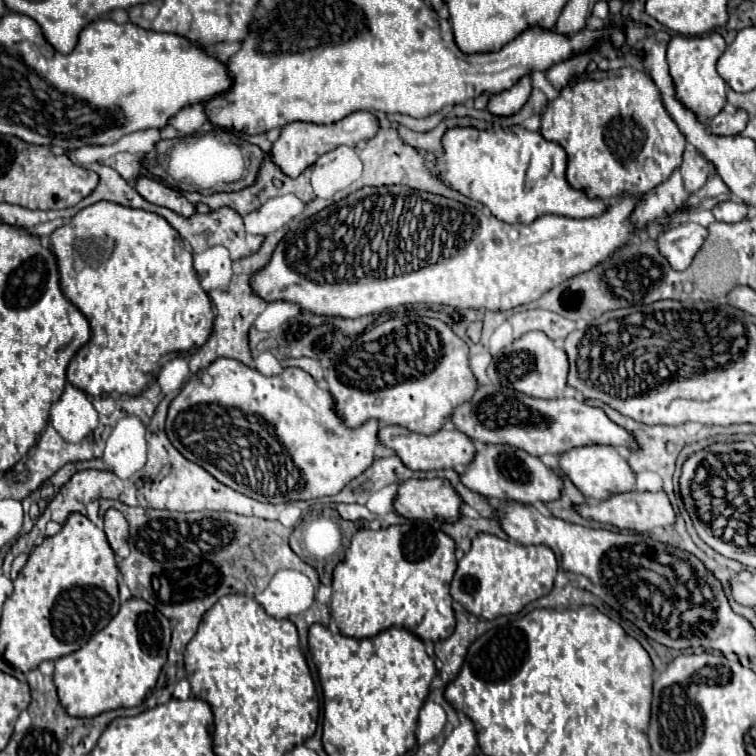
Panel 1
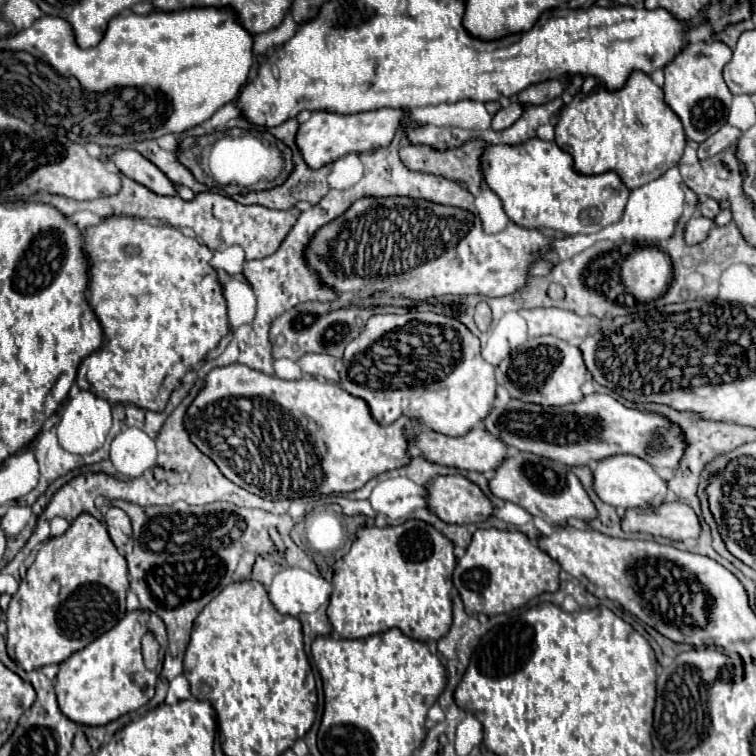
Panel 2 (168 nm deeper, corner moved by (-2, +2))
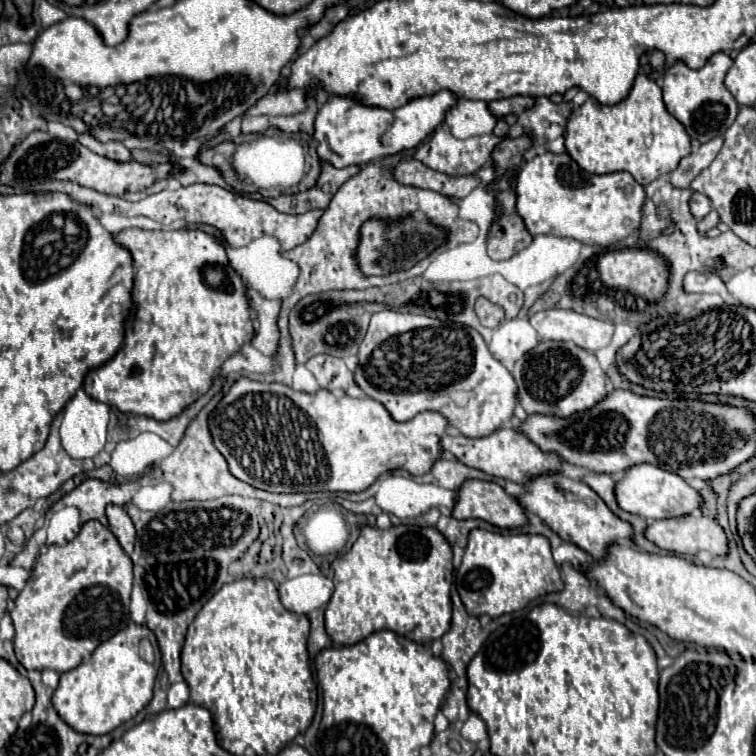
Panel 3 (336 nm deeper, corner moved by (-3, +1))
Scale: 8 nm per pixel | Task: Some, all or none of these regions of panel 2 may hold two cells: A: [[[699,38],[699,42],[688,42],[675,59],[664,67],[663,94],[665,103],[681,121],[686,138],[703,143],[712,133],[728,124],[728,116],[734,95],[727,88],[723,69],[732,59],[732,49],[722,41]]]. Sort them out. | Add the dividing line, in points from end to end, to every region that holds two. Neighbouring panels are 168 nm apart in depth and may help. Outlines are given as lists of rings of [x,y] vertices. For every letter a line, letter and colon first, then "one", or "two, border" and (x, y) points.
A: one

